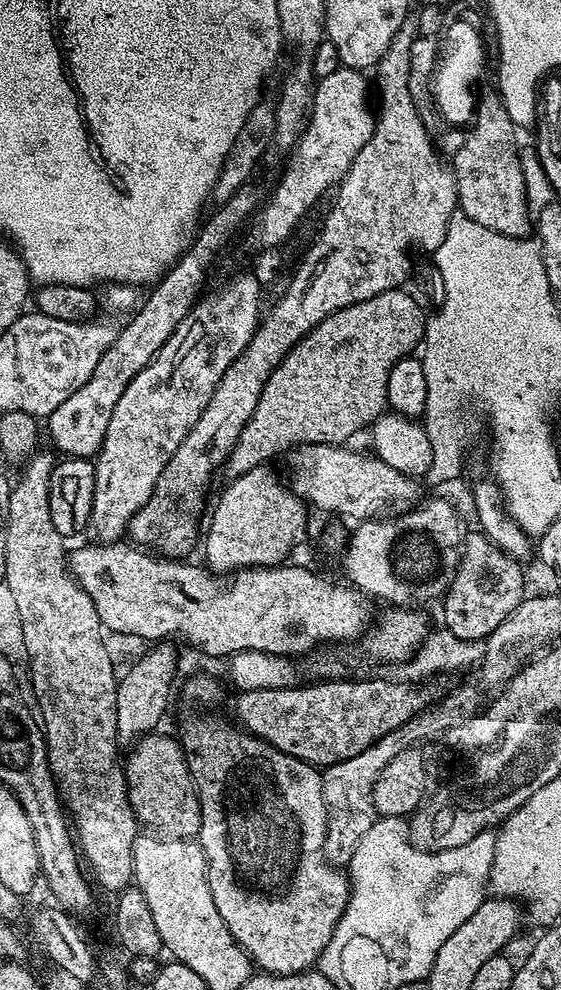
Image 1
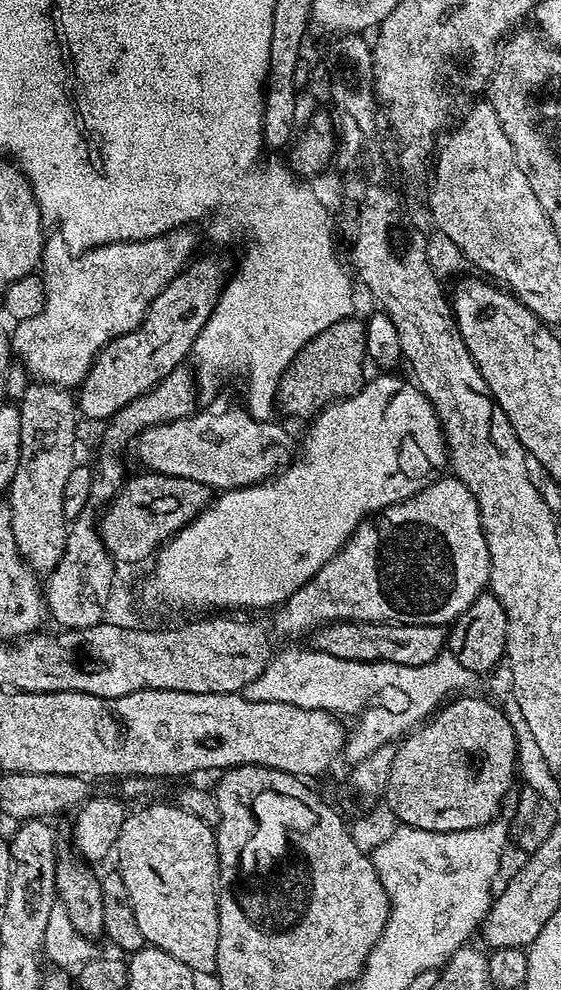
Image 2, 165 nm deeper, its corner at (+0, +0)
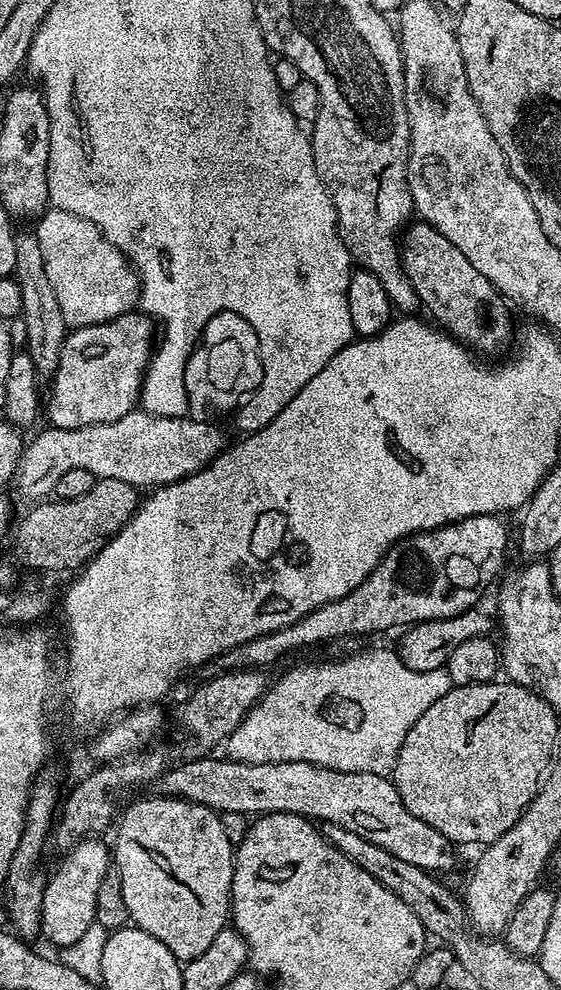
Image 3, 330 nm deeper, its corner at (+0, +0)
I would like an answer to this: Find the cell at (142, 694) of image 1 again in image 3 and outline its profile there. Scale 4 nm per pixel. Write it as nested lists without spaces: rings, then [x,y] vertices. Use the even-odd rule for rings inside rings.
[[[85,838],[73,844],[63,853],[64,861],[56,868],[56,873],[47,877],[40,911],[41,937],[45,936],[57,949],[64,949],[78,942],[92,924],[96,923],[96,902],[98,886],[110,870],[110,848],[100,838]]]

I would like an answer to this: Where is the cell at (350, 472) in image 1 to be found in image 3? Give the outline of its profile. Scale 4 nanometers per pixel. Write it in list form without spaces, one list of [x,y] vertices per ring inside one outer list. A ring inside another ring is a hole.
[[[133,410],[118,422],[81,428],[45,427],[45,432],[25,443],[14,488],[29,496],[29,501],[40,502],[53,495],[58,478],[70,470],[90,470],[102,480],[118,478],[118,482],[132,484],[138,490],[163,488],[202,470],[226,447],[226,439],[218,429],[188,419]]]

